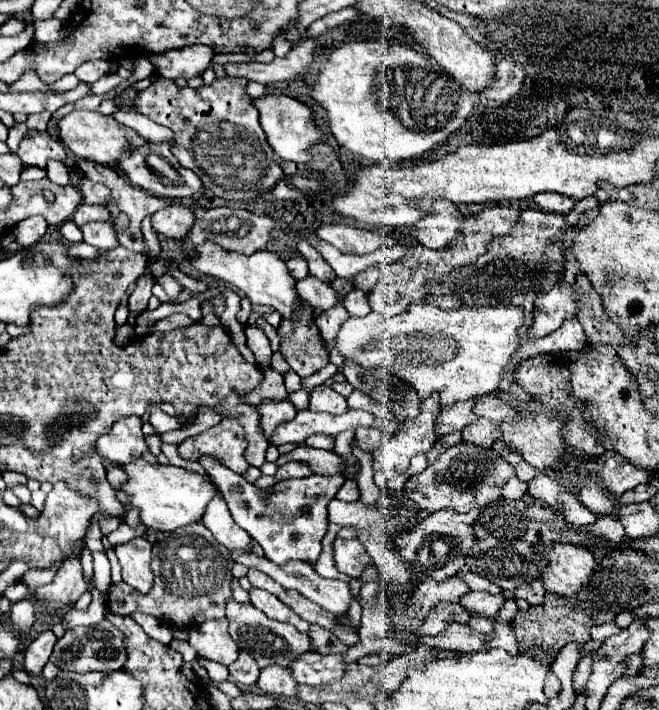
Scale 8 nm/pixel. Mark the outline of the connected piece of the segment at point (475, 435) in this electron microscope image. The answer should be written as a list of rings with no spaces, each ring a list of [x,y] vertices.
[[[480,418],[478,424],[470,424],[466,430],[462,430],[462,440],[470,440],[482,448],[490,448],[492,442],[502,438],[502,430],[496,422],[488,418]]]

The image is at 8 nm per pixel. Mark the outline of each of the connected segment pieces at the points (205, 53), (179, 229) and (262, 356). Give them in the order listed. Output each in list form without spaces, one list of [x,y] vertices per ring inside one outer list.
[[[192,44],[192,46],[184,46],[178,50],[152,56],[152,62],[156,66],[156,74],[162,78],[190,80],[202,76],[204,70],[212,68],[214,50],[202,44]]]
[[[172,204],[172,206],[158,210],[152,216],[152,226],[158,234],[178,240],[190,232],[190,228],[194,226],[194,220],[196,220],[196,216],[190,208],[180,206],[180,204]]]
[[[244,324],[244,328],[246,328],[246,338],[248,338],[248,348],[254,352],[256,364],[262,370],[266,370],[270,364],[270,356],[272,356],[268,336],[262,332],[262,328],[258,328],[254,324]]]

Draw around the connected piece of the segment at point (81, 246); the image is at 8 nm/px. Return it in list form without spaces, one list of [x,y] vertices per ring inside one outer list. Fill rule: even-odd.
[[[86,242],[74,243],[68,252],[68,255],[91,260],[100,255],[99,249],[86,244]]]

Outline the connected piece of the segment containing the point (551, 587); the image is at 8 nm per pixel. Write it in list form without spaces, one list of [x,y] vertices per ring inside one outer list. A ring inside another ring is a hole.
[[[552,544],[534,548],[548,560],[546,572],[542,576],[544,588],[558,596],[576,596],[586,584],[590,584],[592,574],[598,568],[596,558],[590,550],[570,546],[570,544]]]

